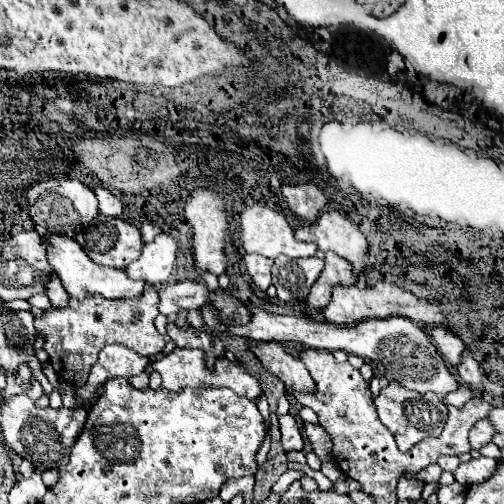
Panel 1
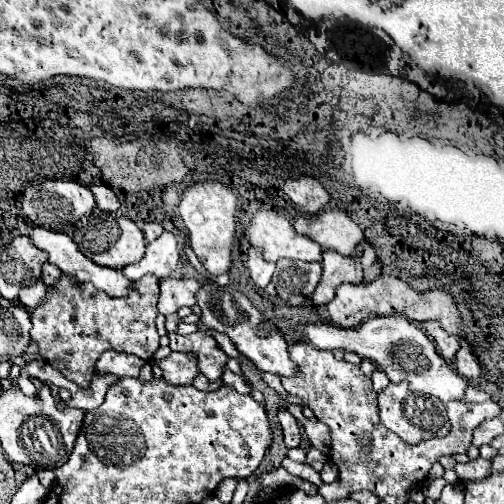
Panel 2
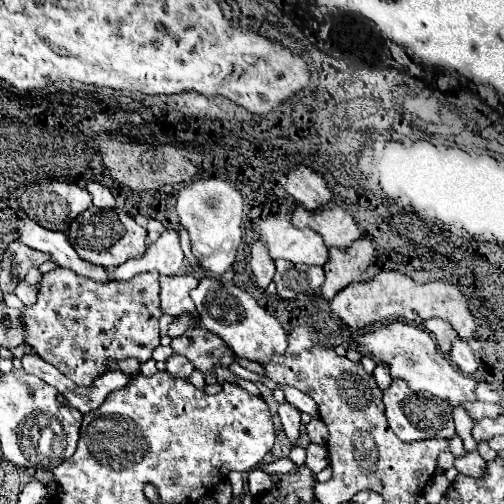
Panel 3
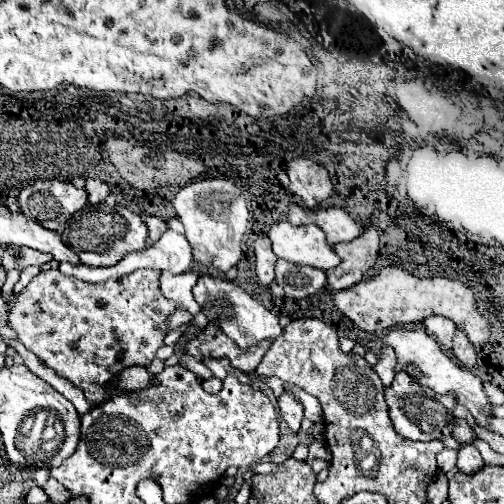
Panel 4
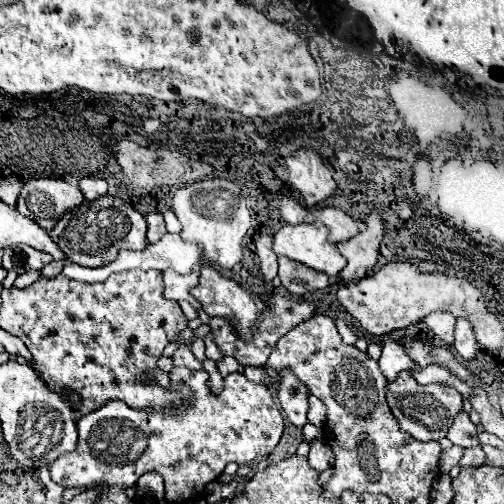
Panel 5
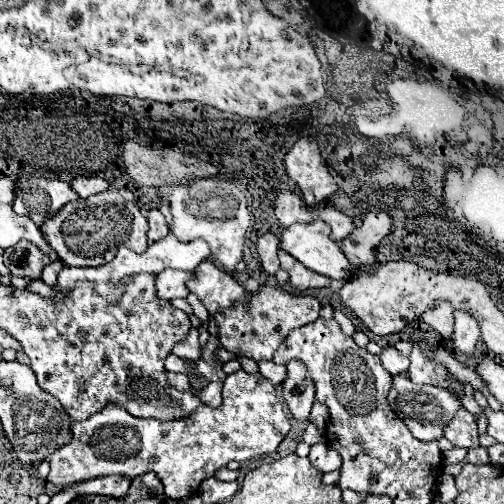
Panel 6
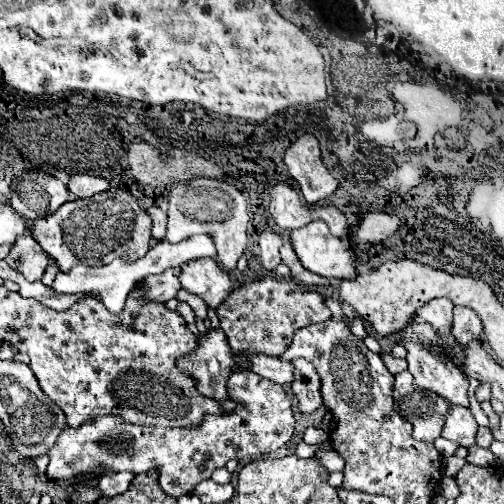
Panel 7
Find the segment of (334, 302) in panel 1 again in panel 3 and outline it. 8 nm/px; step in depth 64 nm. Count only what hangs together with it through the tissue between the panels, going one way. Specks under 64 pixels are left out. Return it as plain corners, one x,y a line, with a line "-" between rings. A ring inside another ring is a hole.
380,272
376,274
372,280
368,282
358,282
358,284
350,284
346,288
342,288
334,300
330,302
334,314
338,316
338,320
342,324
346,324
348,328
352,330
362,330
362,328
368,328
372,324
380,324
380,322
390,322
390,320
402,320
402,322
424,322
428,318
442,318
446,320
448,324
452,324
452,328
456,330
456,334
464,340
470,340
478,328
476,320
472,318
472,314
468,312
468,304
466,304
466,298
462,296
462,292
448,284
448,282
428,282
428,284
416,284
412,282
408,276
404,274
398,274
398,272

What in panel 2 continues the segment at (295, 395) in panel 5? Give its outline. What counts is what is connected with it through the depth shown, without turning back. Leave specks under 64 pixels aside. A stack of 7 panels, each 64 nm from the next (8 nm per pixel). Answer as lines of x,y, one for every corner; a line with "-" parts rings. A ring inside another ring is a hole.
278,410
278,422
282,424
282,430
284,430
284,444
288,448
298,448
300,446
298,420
288,410

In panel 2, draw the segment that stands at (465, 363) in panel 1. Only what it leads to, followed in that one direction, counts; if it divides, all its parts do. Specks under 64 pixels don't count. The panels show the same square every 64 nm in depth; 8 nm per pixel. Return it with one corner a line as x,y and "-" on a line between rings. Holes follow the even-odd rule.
462,346
456,352
456,370
470,382
476,382
480,378
480,364
468,346

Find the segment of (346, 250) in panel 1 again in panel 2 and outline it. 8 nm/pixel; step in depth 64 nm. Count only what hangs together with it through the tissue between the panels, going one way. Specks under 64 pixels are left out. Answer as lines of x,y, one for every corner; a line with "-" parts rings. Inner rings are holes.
342,210
298,216
294,220
294,228
304,236
312,236
322,250
336,250
342,256
356,256
356,246
364,242
362,230

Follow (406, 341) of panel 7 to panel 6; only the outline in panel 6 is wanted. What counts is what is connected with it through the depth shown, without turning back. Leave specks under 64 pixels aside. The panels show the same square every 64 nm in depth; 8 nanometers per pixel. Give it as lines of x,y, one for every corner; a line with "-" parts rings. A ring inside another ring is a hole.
414,348
410,354
408,374
410,374
412,382
432,384
432,386
440,386
440,388
448,388
446,376
452,376
452,374
448,374
448,370
444,366
426,360
418,348

